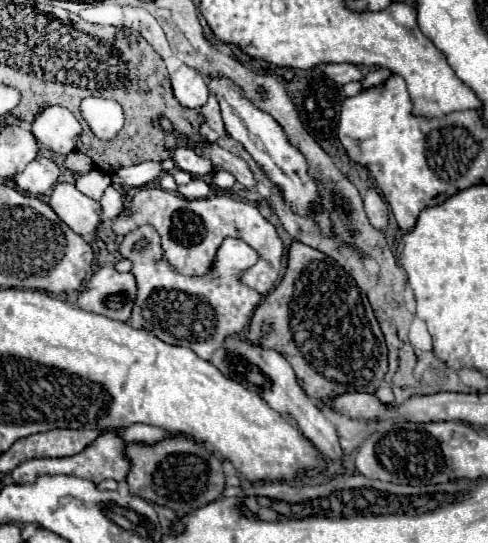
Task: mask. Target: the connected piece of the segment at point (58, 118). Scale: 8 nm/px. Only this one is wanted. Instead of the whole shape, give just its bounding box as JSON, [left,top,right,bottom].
[32,106,82,156]

